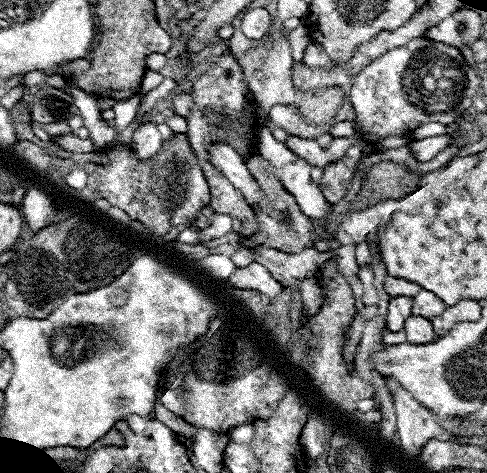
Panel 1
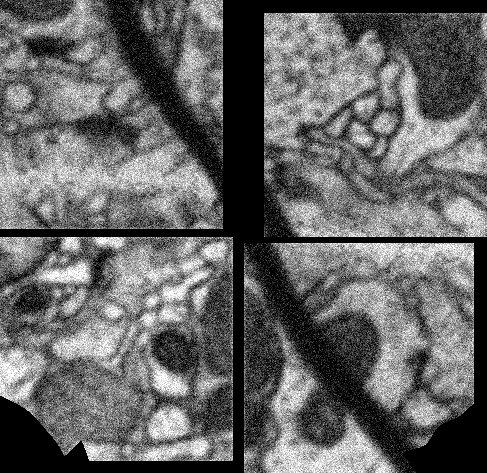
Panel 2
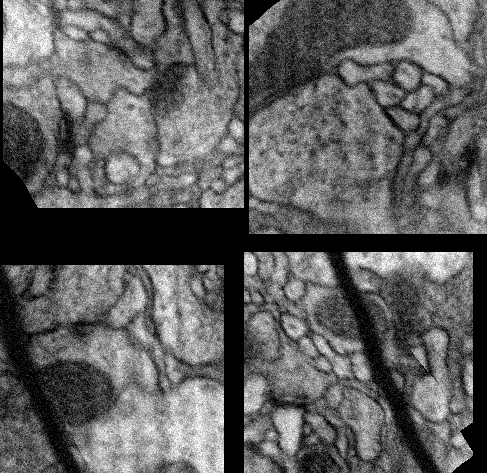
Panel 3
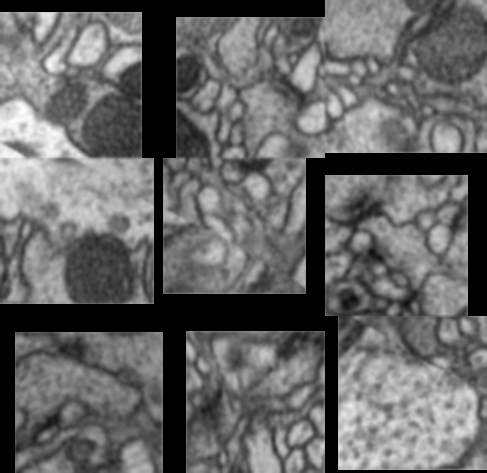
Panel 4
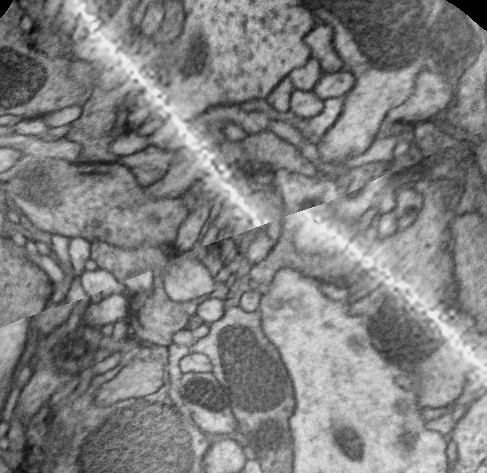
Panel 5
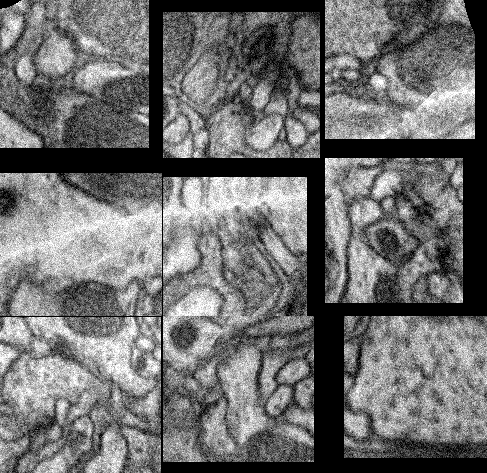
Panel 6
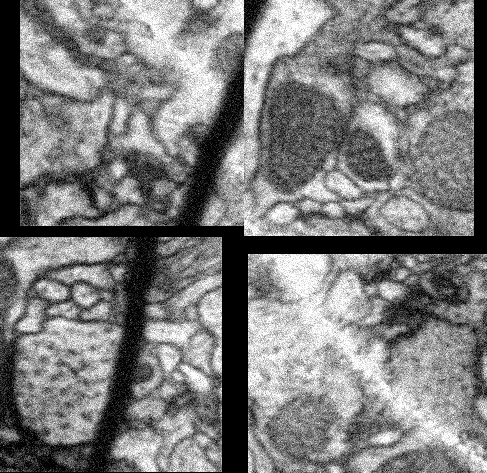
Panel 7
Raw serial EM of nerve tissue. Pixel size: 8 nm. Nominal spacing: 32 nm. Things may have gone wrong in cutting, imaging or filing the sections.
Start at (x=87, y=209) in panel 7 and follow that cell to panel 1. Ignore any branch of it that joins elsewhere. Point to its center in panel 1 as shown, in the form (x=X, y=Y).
(x=416, y=427)

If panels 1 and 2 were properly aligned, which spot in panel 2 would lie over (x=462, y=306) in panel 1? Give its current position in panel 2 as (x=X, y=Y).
(x=383, y=75)

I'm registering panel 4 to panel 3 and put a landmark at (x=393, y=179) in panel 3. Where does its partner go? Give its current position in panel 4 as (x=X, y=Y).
(x=353, y=343)

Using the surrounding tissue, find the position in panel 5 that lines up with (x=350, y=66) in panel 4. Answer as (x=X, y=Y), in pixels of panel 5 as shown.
(x=41, y=261)

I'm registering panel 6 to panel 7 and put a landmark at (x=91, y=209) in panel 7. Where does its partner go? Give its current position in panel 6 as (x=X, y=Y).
(x=220, y=405)

